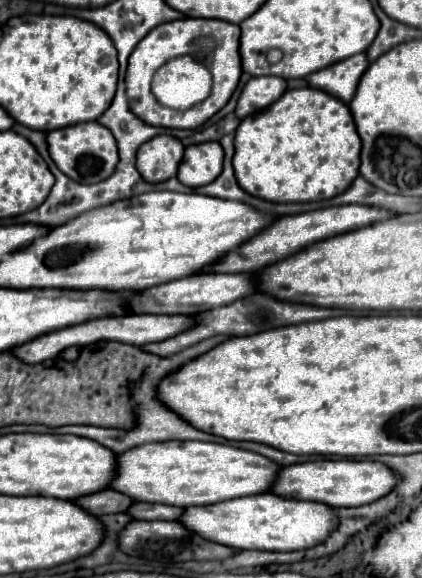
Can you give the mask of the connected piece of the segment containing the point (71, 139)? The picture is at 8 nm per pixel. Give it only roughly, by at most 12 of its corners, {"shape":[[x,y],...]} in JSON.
{"shape":[[98,122],[46,132],[50,158],[76,182],[106,180],[116,140]]}

